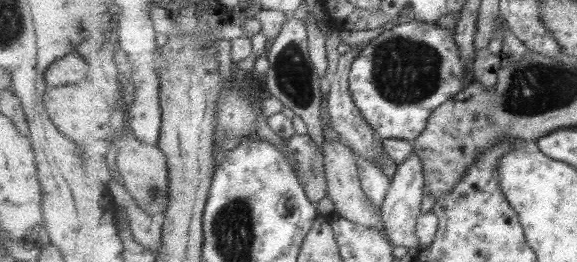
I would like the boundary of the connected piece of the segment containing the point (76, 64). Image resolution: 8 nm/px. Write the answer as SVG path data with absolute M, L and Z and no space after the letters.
M75 50L48 66L44 77L48 87L65 86L81 83L87 71L85 58Z

